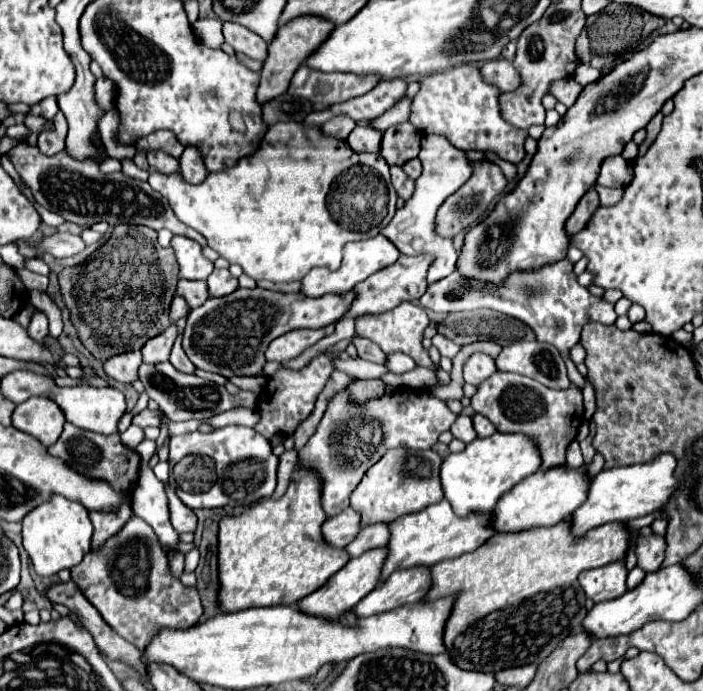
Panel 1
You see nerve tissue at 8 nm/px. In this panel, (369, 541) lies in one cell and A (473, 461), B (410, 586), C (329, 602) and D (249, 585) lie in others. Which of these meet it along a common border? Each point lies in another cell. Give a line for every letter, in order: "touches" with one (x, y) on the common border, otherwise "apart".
A: apart
B: apart
C: touches (367, 550)
D: touches (346, 552)

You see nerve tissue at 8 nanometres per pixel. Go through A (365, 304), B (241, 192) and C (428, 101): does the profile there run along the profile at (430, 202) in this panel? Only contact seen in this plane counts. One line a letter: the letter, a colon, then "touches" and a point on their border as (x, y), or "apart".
A: touches (422, 254)
B: touches (390, 220)
C: touches (446, 138)

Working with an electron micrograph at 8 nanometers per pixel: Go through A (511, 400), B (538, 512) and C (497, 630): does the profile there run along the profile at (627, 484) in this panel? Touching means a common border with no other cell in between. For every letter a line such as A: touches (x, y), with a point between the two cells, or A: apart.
A: apart
B: touches (583, 502)
C: touches (591, 529)

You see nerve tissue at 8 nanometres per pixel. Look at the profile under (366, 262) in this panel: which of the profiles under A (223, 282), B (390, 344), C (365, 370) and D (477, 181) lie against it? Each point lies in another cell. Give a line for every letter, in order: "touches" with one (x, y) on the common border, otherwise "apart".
A: apart
B: apart
C: apart
D: apart

